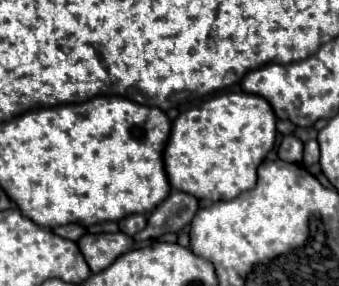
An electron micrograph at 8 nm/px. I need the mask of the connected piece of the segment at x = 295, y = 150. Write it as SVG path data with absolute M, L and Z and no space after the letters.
M284 136L282 144L278 148L278 156L286 162L302 162L302 152L304 152L304 144L302 140L298 140L296 136Z

